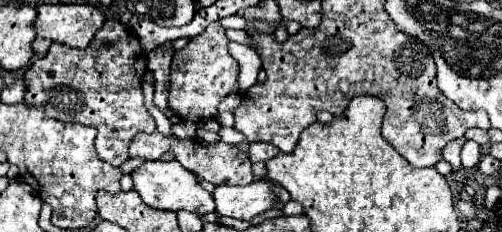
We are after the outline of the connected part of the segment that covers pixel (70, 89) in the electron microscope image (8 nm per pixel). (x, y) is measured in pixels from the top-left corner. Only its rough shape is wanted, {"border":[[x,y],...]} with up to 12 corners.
{"border":[[107,20],[85,50],[53,44],[25,74],[27,106],[99,130],[121,166],[139,132],[147,54]]}

